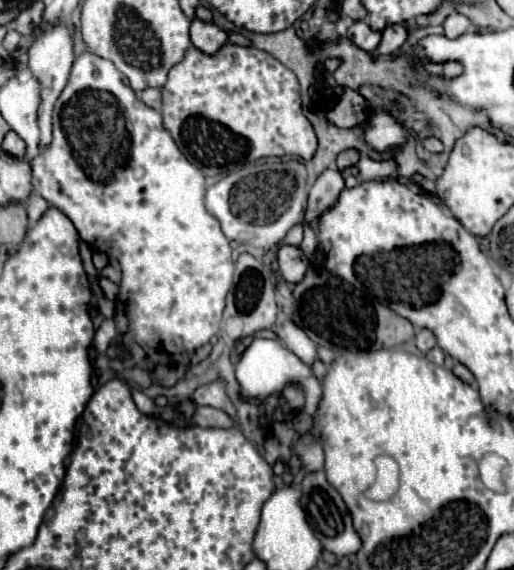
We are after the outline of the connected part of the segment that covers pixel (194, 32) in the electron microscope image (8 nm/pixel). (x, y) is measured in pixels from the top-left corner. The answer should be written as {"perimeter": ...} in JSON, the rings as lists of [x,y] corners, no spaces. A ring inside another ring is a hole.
{"perimeter":[[[195,18],[191,24],[191,42],[197,50],[211,56],[227,42],[227,34],[213,22],[203,22]]]}

